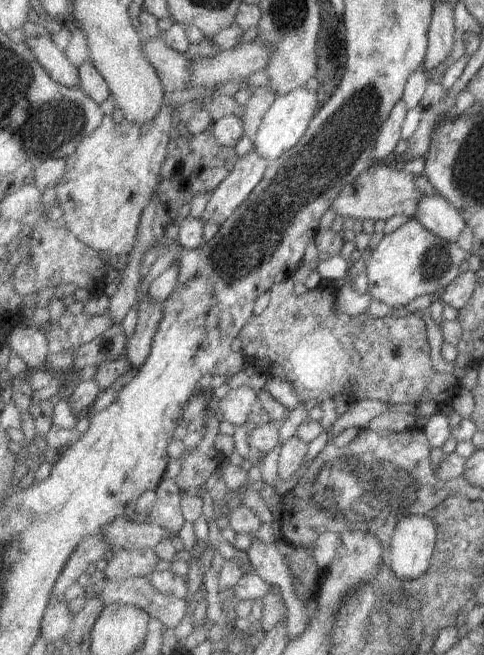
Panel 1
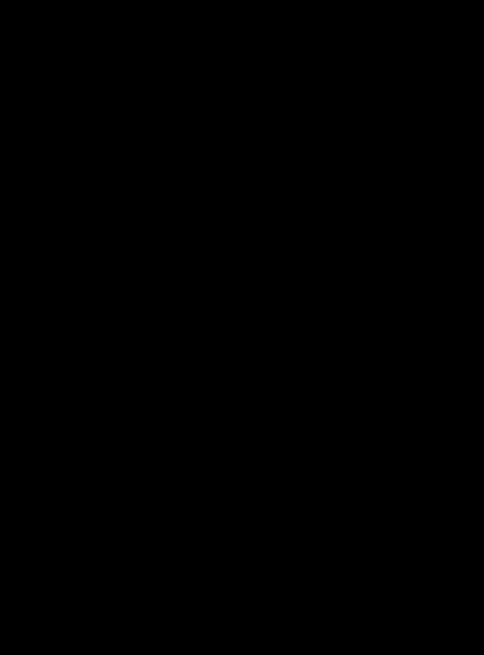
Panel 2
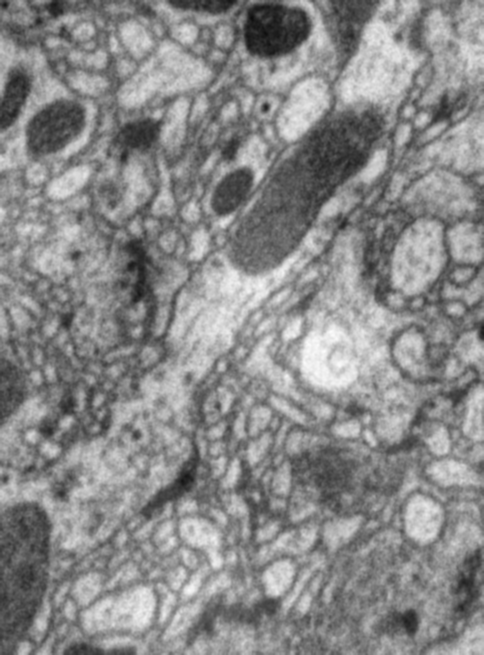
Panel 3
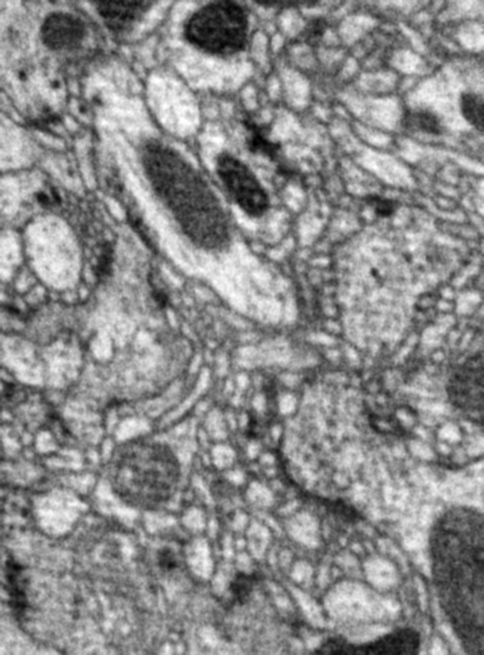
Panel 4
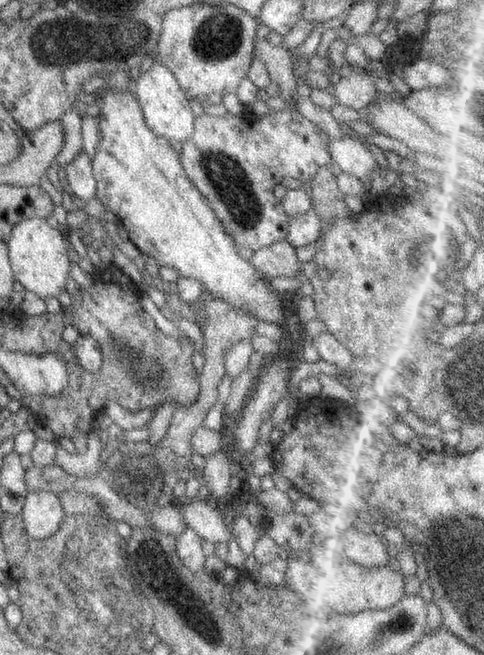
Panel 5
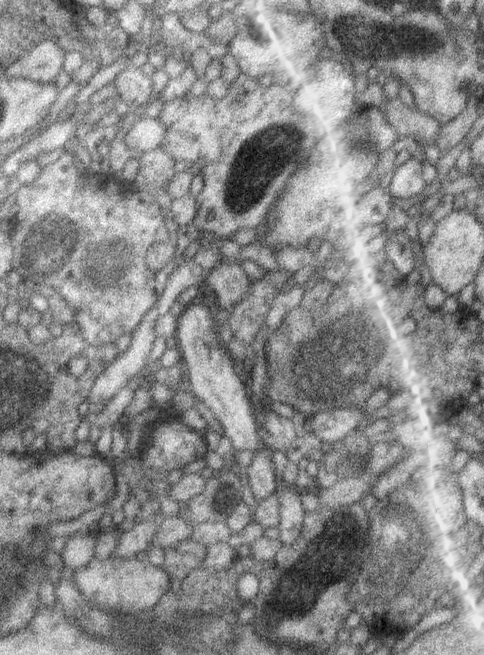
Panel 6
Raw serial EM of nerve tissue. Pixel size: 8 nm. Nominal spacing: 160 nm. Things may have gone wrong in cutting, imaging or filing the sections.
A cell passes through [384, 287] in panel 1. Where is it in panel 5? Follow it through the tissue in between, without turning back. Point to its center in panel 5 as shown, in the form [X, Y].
[36, 255]

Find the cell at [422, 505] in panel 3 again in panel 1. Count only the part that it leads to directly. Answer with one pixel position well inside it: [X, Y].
[411, 551]

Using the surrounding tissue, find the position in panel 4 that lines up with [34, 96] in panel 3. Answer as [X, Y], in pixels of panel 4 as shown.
[449, 96]

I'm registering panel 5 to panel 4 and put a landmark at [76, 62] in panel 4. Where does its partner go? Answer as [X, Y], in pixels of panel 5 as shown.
[73, 70]

